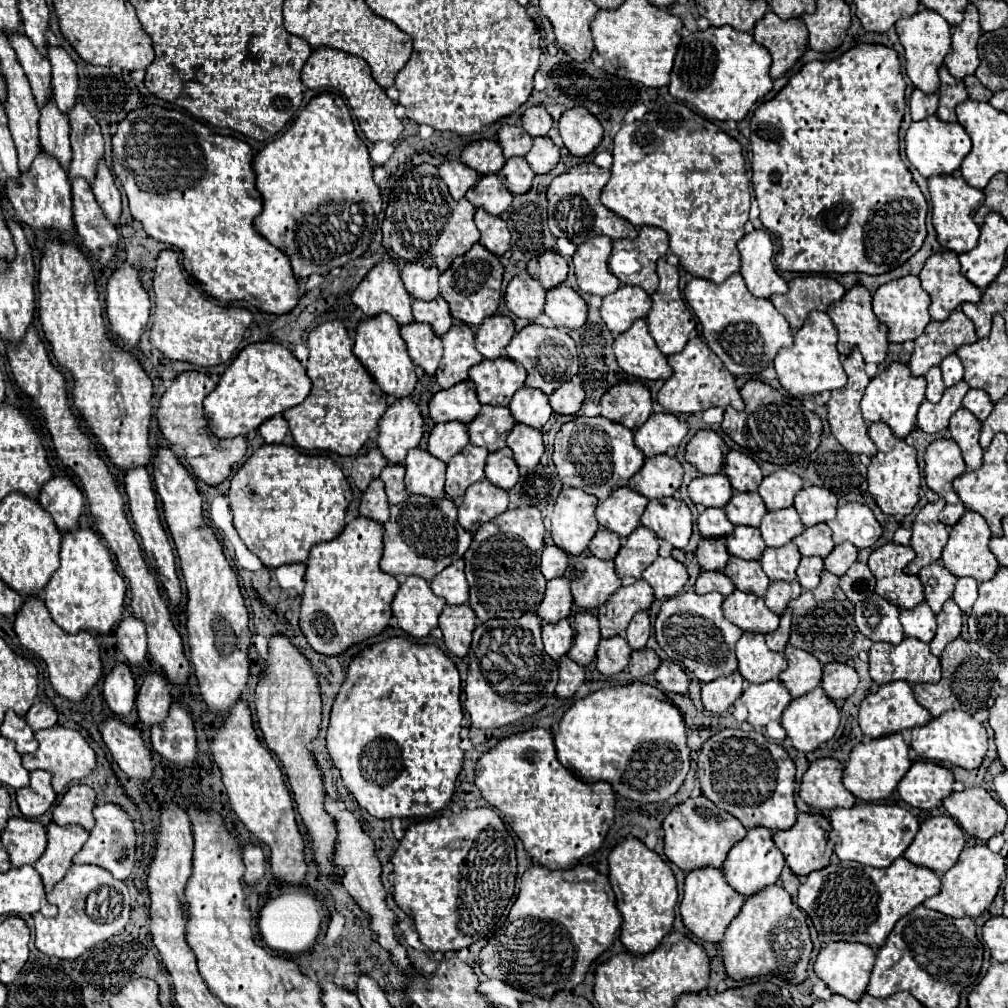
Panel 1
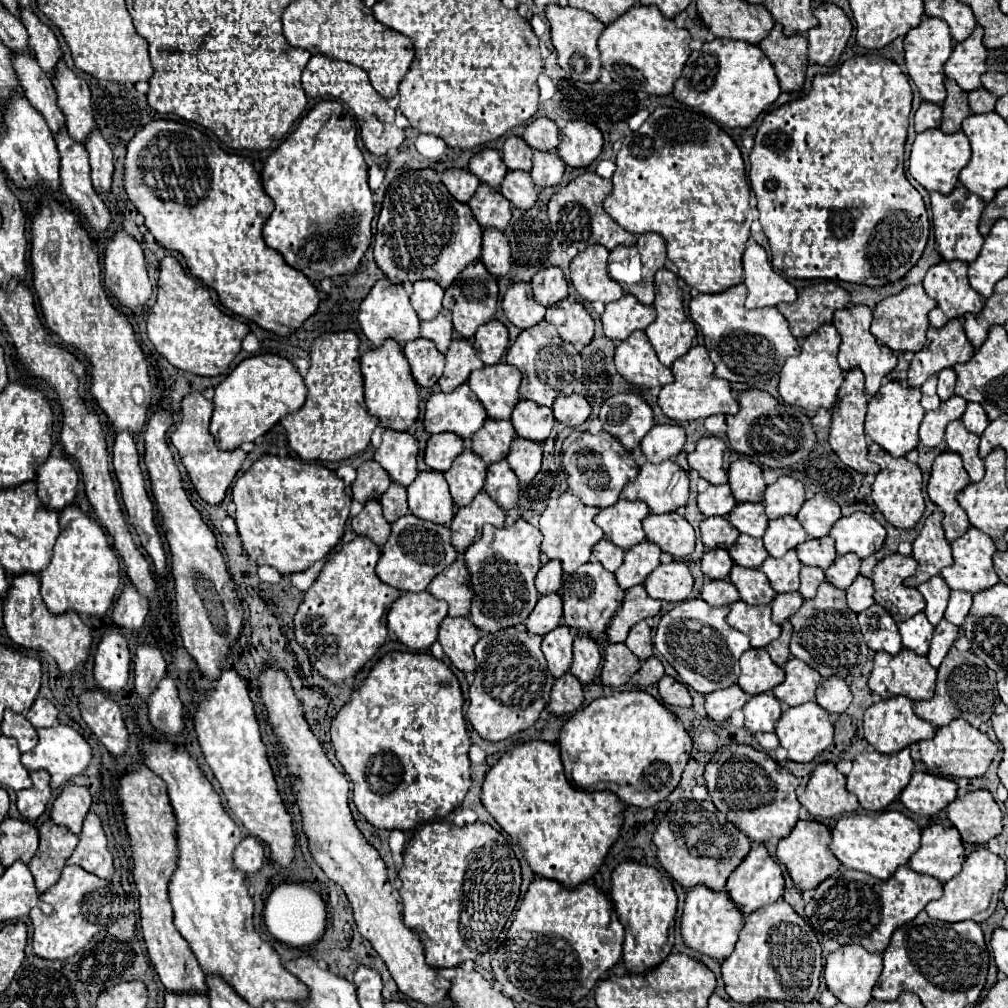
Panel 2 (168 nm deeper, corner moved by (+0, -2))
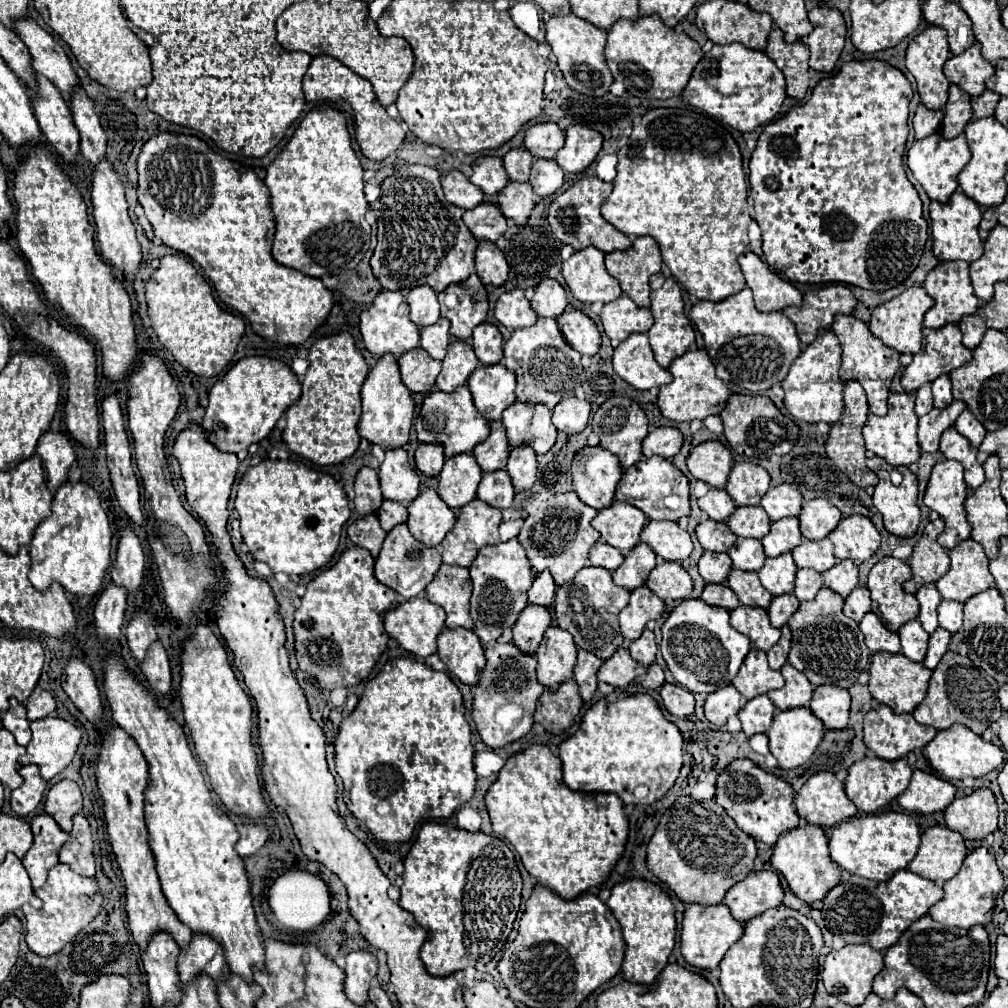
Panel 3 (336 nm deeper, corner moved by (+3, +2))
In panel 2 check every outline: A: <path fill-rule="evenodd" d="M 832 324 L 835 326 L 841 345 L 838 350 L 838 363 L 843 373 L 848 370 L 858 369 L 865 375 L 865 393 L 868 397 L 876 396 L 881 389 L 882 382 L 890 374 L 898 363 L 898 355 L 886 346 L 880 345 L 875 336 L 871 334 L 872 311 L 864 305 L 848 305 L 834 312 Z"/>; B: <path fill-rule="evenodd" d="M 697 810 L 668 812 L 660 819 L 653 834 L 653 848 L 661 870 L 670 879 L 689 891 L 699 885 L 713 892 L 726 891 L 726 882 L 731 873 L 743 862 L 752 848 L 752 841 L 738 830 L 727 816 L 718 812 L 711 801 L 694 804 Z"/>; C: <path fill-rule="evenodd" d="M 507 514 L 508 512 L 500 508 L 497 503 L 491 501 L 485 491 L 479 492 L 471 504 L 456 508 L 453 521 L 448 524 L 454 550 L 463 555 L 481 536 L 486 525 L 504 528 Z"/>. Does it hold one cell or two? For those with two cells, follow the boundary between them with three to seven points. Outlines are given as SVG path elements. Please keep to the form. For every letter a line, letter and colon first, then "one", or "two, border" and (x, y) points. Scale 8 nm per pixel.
A: one
B: one
C: one

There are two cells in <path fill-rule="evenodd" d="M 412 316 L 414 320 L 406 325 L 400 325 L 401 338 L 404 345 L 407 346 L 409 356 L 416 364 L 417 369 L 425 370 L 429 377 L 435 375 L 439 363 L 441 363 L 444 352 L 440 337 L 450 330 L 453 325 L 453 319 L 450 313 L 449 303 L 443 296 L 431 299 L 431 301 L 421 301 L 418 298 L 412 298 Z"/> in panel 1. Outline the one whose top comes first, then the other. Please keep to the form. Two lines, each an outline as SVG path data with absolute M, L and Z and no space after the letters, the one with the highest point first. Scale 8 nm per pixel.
M440 295L431 301L412 298L412 316L417 322L425 322L427 325L431 325L432 330L440 337L453 325L449 303Z
M412 320L400 325L400 334L417 369L423 368L429 377L435 375L444 350L440 336L435 334L432 326Z

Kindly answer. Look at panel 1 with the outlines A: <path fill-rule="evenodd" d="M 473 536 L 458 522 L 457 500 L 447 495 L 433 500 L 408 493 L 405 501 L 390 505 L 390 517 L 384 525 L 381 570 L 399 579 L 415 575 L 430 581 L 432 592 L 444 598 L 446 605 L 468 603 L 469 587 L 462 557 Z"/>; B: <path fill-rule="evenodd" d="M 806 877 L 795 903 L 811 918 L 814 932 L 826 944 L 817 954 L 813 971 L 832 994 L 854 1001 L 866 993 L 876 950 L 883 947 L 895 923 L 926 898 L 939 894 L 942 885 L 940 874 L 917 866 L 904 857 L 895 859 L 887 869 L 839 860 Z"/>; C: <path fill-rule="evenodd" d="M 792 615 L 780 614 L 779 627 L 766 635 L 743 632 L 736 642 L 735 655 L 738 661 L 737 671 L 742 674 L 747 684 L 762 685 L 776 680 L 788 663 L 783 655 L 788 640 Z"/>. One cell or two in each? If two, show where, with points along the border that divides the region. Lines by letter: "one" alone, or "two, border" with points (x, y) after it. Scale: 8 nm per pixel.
A: two, border (461, 559), (451, 561), (430, 581)
B: two, border (825, 943), (837, 940), (858, 941), (866, 943), (875, 950)
C: two, border (765, 635), (766, 645), (774, 651), (781, 653)

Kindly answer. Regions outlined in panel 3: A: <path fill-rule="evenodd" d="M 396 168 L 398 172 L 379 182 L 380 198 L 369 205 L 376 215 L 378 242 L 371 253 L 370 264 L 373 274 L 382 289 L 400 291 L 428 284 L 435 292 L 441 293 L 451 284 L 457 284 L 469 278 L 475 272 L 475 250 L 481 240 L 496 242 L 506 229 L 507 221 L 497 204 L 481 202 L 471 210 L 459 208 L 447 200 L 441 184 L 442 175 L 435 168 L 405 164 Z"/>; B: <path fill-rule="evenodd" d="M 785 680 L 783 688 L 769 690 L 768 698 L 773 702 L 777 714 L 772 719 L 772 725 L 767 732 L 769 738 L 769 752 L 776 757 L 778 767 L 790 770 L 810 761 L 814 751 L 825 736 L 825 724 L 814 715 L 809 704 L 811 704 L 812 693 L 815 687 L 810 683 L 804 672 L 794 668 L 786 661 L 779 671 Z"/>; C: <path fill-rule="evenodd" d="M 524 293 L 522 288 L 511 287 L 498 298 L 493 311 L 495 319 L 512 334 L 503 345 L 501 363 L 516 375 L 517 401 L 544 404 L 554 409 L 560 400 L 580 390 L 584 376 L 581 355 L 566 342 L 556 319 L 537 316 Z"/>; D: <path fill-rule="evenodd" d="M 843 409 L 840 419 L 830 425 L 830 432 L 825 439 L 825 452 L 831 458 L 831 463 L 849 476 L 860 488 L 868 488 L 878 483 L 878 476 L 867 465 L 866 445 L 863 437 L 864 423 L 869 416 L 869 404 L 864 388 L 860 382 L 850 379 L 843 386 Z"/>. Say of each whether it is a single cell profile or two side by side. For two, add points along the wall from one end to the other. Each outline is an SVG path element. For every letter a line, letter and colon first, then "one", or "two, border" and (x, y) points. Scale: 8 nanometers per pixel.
A: two, border (466, 210), (462, 217), (463, 223), (478, 243)
B: two, border (808, 707), (801, 705), (778, 710)
C: two, border (538, 316), (531, 325), (517, 327), (511, 331)
D: one

